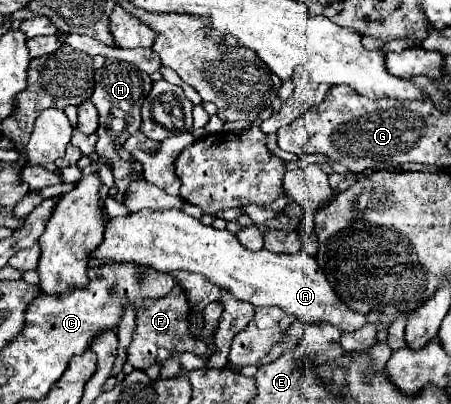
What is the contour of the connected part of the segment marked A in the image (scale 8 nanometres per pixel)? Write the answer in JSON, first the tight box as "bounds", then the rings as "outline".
{"bounds":[92,210,368,332],"outline":[[[182,210],[136,212],[126,218],[112,218],[106,224],[104,242],[92,256],[114,262],[134,262],[150,266],[156,272],[198,272],[204,274],[210,282],[234,294],[236,300],[250,302],[252,306],[276,306],[304,324],[328,322],[342,332],[354,332],[368,322],[364,314],[348,308],[336,296],[316,258],[308,256],[302,250],[296,254],[246,250],[228,230],[204,226],[200,220],[184,214]]]}

